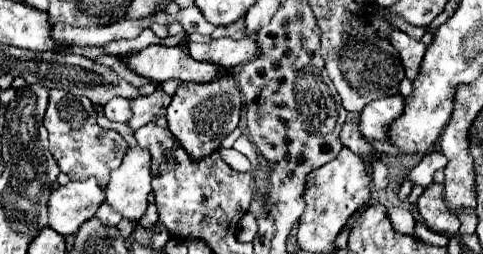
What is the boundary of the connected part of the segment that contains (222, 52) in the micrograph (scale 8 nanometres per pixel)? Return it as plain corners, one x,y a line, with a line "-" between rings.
223,37
209,43
189,43
189,55
197,61
211,61
231,69
235,65
245,65
247,61
255,59
257,45
253,37
243,37
239,41

